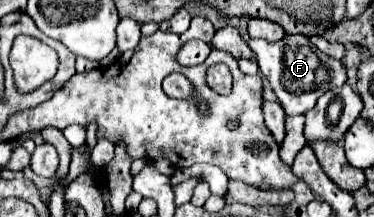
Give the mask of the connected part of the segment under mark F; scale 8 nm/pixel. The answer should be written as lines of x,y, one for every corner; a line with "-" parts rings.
288,34
280,42
272,42
272,44
250,40
248,46
256,54
260,72
268,78
268,82
272,84
272,90
278,96
278,102
288,114
306,114
308,110
316,106
316,100
322,94
326,94
332,88
344,86
344,82
348,80
346,68
342,66
342,62
314,48
312,42
302,34
294,34
294,36

